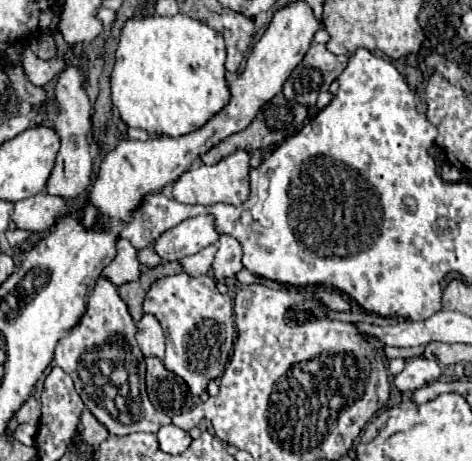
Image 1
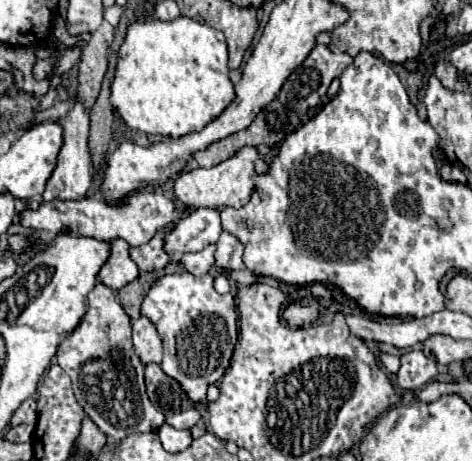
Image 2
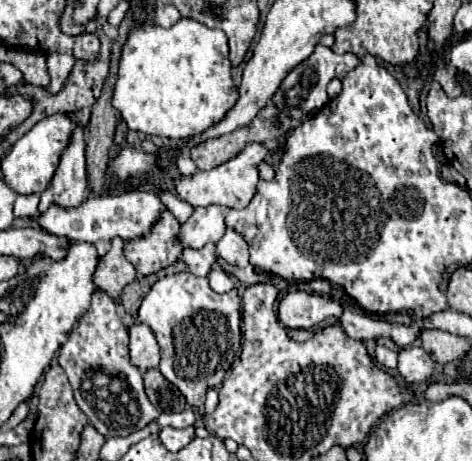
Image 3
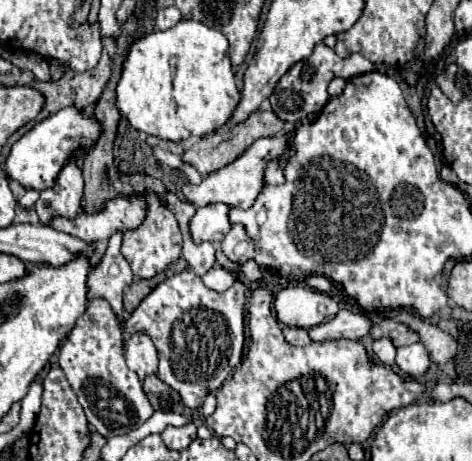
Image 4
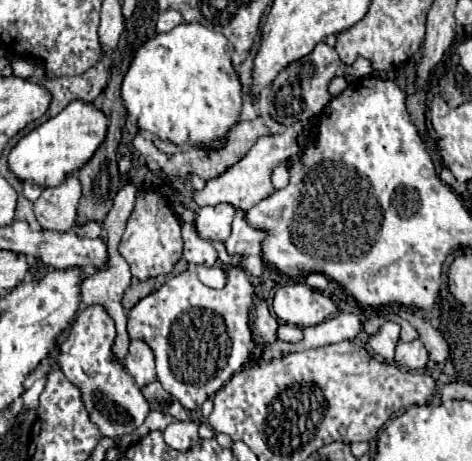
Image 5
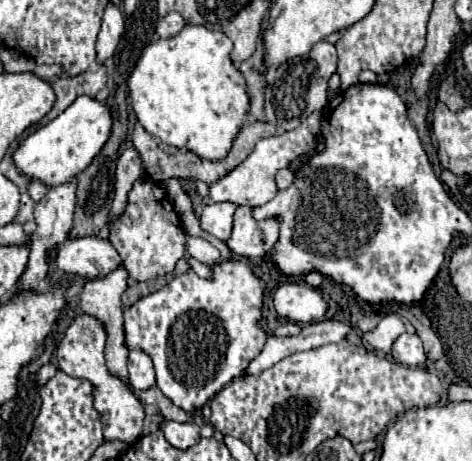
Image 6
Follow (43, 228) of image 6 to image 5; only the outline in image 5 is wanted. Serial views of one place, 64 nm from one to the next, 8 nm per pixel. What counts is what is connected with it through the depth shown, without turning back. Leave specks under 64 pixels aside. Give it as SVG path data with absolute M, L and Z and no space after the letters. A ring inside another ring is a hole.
M70 172L56 188L44 188L42 196L34 202L34 214L42 228L66 232L76 222L76 208L82 184L76 172Z

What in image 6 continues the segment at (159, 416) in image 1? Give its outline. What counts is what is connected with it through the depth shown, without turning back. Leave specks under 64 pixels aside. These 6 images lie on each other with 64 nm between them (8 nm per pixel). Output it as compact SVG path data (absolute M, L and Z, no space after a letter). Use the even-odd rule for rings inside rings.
M80 314L74 318L70 328L66 330L64 338L60 340L56 348L56 360L60 370L64 370L72 378L88 380L94 386L92 402L94 410L100 414L100 422L104 426L104 438L106 440L138 440L142 436L142 424L144 424L144 404L134 394L130 386L120 380L120 376L108 372L106 360L104 360L104 348L106 348L108 332L96 316Z

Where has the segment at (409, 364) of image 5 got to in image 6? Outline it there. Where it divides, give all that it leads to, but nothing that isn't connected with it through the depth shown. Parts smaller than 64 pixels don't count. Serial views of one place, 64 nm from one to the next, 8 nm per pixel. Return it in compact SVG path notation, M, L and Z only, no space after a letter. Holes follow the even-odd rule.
M402 334L392 346L392 358L404 366L424 366L426 352L416 334Z

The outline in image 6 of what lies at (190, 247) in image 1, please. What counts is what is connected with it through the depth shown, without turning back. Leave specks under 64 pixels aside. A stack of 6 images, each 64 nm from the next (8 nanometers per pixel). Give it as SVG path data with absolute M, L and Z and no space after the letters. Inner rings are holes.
M232 202L204 206L204 210L200 214L200 226L202 226L202 230L226 242L230 238L230 232L232 232L234 210L236 210L236 206Z

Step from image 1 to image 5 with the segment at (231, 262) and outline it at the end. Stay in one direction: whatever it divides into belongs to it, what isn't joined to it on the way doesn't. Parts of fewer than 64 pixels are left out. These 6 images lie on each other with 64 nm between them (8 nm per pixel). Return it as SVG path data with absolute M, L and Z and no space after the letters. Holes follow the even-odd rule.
M242 210L236 212L234 222L232 222L232 234L230 238L224 242L228 254L236 254L236 256L250 256L256 254L260 256L260 240L264 240L264 232L250 228L244 218L242 218Z

